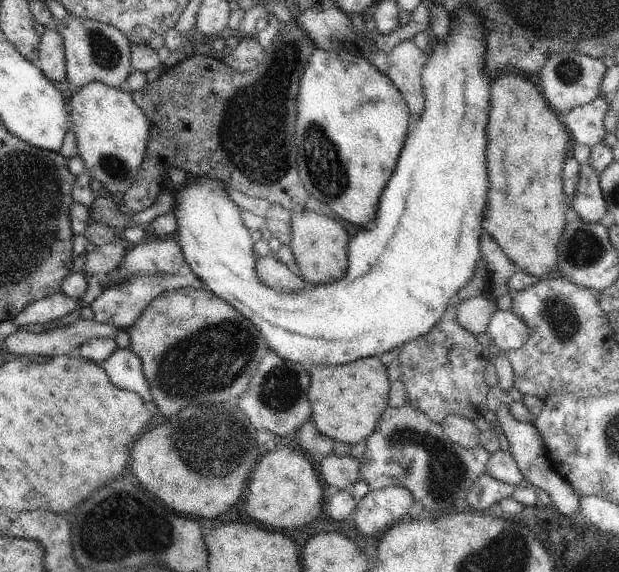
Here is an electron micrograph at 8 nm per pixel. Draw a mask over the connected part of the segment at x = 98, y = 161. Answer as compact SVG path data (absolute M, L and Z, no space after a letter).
M90 82L80 88L68 105L72 132L76 136L77 156L82 158L91 178L103 184L103 193L118 199L134 184L146 156L150 128L146 114L134 102L132 94L102 82Z

